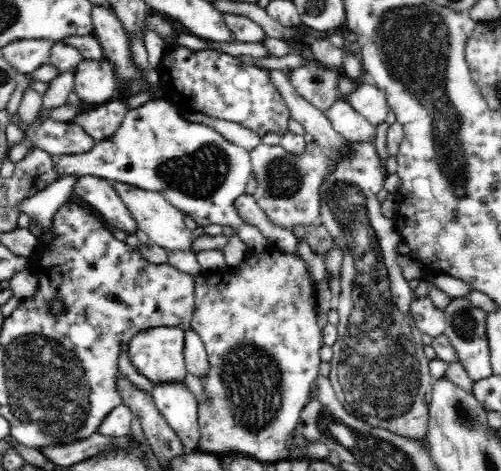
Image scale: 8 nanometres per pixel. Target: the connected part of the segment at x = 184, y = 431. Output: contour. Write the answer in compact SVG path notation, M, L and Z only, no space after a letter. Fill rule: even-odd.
M180 381L157 383L151 396L159 412L184 442L184 446L196 449L199 440L198 400L186 383Z

